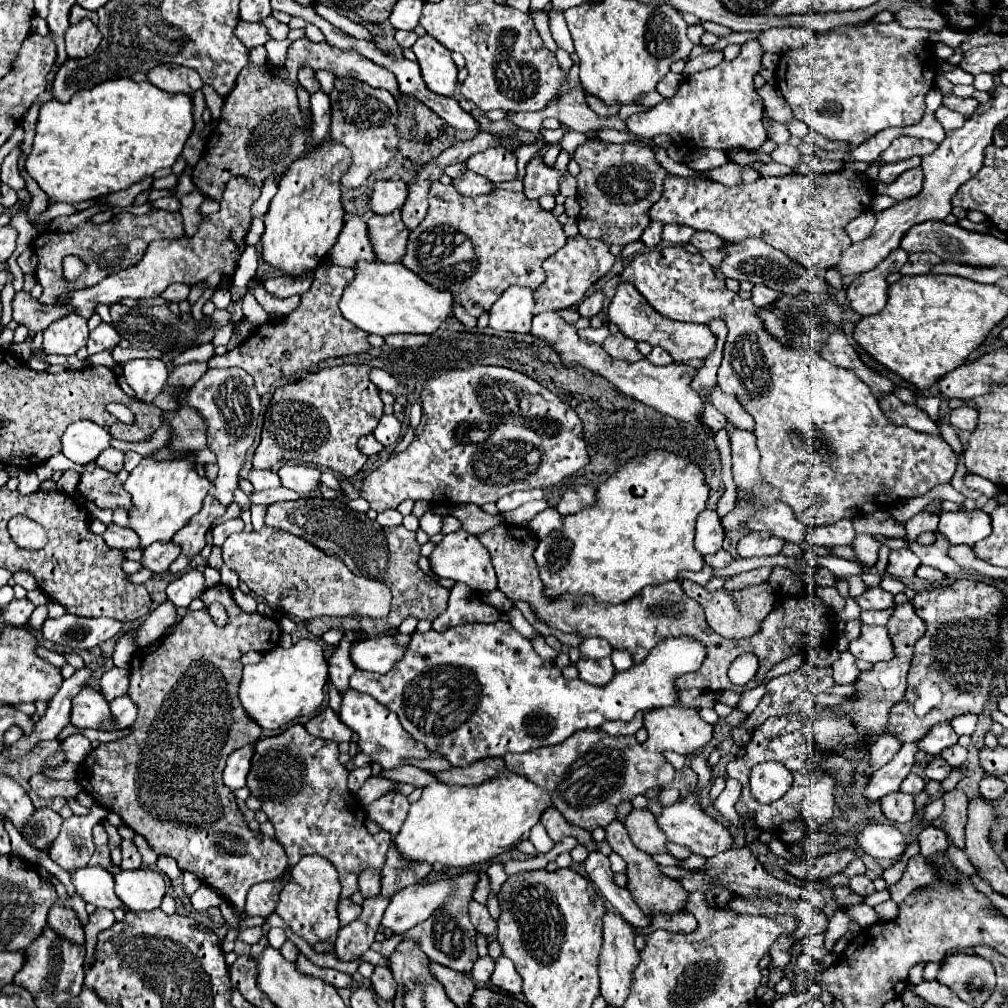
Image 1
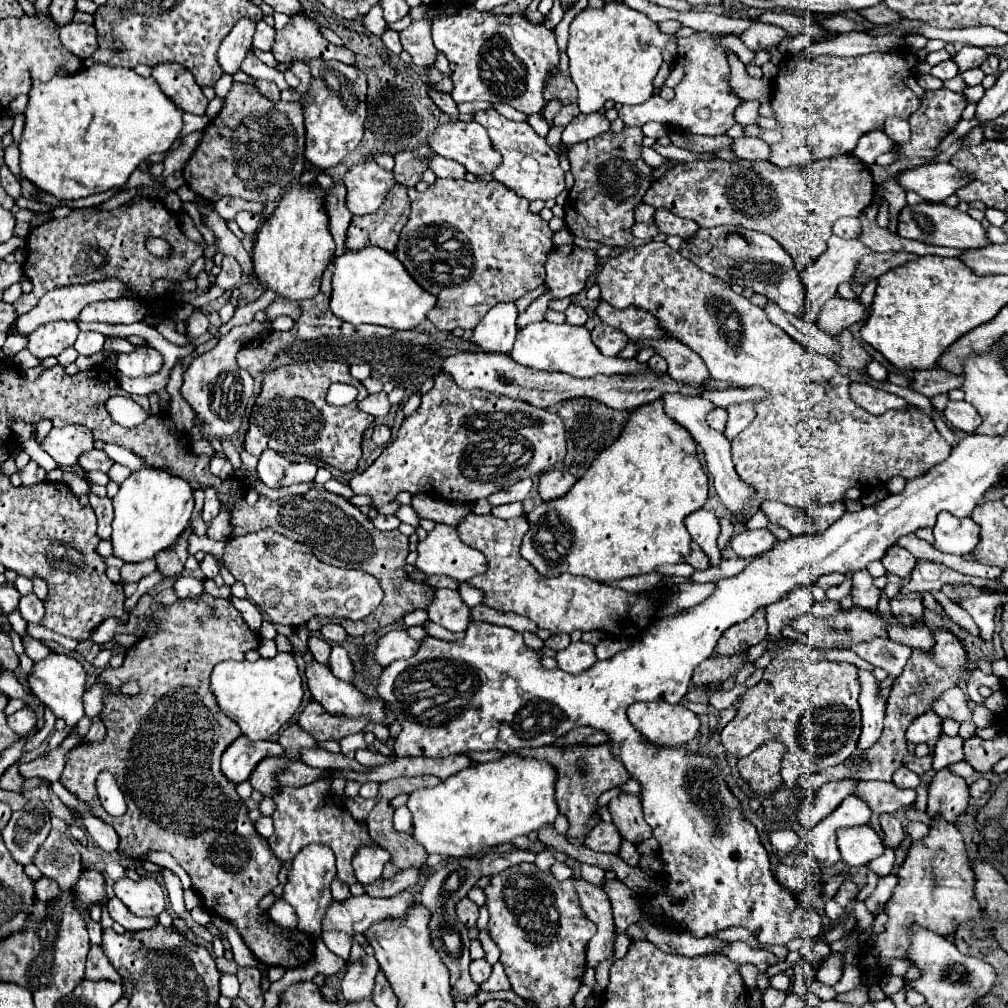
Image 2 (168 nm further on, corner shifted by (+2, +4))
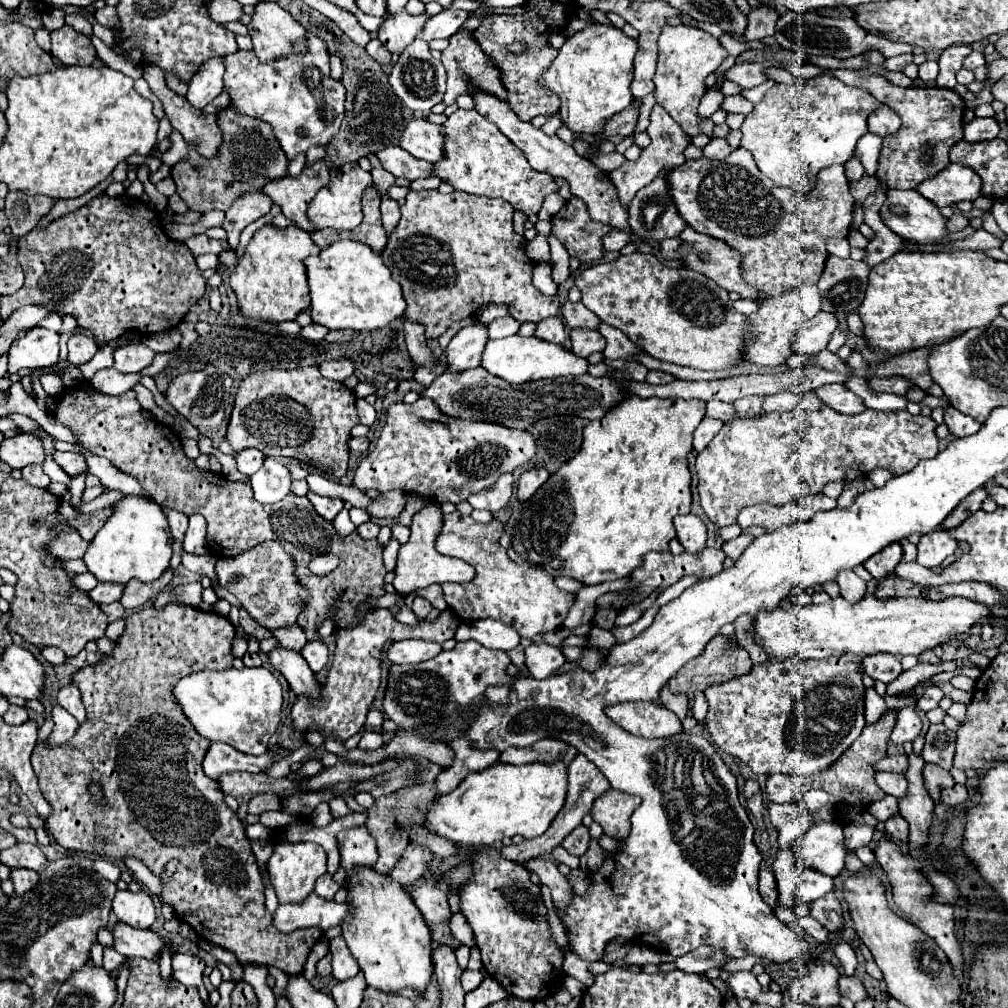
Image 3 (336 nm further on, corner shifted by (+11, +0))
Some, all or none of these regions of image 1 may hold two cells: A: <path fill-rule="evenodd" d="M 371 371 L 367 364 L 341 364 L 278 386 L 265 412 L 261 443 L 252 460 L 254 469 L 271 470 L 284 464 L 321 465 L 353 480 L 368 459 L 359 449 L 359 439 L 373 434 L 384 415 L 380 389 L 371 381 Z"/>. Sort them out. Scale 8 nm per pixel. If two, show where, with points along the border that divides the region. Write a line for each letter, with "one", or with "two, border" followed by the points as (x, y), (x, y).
A: one

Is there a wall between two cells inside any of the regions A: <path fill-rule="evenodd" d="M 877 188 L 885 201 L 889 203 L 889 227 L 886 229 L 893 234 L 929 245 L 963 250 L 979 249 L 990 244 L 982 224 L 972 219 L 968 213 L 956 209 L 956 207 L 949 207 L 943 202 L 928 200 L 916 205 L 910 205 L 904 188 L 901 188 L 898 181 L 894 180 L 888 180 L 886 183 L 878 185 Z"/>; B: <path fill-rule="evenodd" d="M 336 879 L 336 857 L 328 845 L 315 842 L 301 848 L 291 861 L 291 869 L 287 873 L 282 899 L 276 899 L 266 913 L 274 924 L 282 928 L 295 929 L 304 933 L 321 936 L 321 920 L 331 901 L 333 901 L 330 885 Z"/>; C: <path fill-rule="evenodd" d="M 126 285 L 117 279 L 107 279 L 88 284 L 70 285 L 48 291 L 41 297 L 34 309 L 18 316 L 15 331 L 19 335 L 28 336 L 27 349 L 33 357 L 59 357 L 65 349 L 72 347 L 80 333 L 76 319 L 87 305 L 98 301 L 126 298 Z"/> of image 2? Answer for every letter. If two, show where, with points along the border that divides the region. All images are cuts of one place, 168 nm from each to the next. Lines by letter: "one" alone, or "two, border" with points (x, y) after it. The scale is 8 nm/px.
A: two, border (907, 204), (897, 213), (898, 233)
B: two, border (282, 897), (296, 913), (296, 927)
C: two, border (75, 321), (64, 319), (52, 320), (37, 326), (28, 336)

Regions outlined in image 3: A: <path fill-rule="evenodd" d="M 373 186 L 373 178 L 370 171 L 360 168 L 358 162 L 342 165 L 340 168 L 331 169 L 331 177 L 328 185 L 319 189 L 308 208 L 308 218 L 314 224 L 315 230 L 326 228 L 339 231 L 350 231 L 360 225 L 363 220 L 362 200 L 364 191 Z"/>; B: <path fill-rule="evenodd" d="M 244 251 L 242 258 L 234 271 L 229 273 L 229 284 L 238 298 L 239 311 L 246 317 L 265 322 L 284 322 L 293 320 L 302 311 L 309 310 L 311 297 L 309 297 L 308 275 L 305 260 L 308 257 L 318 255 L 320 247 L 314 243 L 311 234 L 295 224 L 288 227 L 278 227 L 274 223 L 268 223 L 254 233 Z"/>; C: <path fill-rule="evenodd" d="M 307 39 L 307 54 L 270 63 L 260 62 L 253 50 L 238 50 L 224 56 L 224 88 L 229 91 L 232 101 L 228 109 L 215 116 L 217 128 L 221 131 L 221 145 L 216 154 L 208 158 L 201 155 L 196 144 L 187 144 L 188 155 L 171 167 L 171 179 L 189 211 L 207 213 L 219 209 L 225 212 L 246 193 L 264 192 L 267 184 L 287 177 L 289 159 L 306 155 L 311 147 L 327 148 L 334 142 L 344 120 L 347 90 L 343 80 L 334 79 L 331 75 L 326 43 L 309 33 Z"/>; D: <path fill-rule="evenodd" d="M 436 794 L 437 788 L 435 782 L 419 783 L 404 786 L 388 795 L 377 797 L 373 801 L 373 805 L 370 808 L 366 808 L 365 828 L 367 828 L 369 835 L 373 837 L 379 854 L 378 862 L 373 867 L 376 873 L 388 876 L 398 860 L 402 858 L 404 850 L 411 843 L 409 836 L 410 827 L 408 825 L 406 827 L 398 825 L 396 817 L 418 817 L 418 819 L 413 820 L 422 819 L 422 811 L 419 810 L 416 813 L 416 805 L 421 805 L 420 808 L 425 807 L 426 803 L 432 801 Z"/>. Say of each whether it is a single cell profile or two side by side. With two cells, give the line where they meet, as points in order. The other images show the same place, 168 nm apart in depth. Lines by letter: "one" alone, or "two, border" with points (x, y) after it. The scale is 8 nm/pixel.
A: one
B: one
C: two, border (231, 106), (241, 113), (267, 121), (272, 126), (283, 152), (289, 158)
D: one

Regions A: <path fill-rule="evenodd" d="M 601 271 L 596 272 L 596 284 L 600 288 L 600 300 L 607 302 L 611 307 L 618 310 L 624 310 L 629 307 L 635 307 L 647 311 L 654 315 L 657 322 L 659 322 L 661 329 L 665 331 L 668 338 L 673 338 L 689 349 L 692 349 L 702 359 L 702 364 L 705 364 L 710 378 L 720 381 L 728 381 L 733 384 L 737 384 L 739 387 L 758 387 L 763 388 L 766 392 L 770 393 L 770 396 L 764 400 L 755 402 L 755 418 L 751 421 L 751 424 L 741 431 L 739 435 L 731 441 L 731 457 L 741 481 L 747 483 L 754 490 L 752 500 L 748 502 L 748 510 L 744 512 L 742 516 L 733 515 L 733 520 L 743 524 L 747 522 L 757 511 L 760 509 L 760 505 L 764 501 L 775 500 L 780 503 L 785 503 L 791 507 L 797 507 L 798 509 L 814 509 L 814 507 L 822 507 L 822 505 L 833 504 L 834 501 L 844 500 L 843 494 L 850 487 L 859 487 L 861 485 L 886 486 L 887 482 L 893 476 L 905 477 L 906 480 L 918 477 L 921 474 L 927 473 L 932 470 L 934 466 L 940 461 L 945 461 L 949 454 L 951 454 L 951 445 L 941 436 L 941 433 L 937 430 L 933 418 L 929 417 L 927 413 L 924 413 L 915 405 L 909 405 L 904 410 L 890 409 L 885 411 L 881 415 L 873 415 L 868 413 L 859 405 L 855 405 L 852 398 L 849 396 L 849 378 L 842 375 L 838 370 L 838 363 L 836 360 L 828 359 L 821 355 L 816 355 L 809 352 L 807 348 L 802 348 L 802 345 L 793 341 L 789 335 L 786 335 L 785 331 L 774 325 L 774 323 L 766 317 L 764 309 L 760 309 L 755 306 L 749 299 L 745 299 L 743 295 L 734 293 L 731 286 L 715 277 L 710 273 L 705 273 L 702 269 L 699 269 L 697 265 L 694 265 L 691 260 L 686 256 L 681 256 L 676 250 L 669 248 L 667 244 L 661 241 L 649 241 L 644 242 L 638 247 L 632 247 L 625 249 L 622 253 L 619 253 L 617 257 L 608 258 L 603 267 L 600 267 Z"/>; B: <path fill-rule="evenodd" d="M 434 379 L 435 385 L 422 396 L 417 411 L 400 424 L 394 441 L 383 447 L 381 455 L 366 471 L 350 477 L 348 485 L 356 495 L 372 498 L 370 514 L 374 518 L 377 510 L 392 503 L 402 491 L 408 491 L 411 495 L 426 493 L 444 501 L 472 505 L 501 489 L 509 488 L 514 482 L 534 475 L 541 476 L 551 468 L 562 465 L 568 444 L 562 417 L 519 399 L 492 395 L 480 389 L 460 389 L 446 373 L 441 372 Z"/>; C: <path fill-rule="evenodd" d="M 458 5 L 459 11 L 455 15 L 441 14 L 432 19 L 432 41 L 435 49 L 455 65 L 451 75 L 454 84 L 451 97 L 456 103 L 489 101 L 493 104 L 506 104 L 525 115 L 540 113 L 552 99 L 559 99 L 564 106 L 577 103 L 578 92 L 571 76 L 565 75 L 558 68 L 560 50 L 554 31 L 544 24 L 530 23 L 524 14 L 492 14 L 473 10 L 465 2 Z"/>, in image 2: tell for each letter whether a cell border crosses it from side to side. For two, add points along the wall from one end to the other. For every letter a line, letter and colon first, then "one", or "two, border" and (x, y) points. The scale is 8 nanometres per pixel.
A: one
B: one
C: two, border (557, 68), (555, 67), (544, 81), (543, 97), (546, 103)

